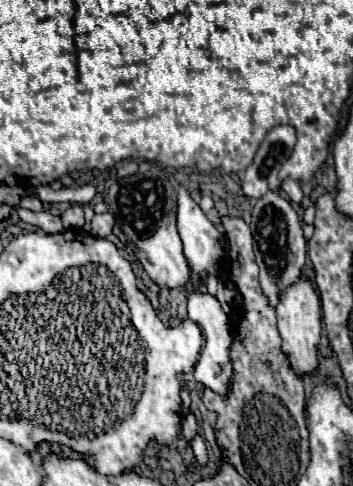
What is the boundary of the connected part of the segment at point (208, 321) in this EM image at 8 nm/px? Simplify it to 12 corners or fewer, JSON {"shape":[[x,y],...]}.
{"shape":[[195,285],[187,313],[205,333],[193,375],[227,393],[229,317],[215,295]]}

